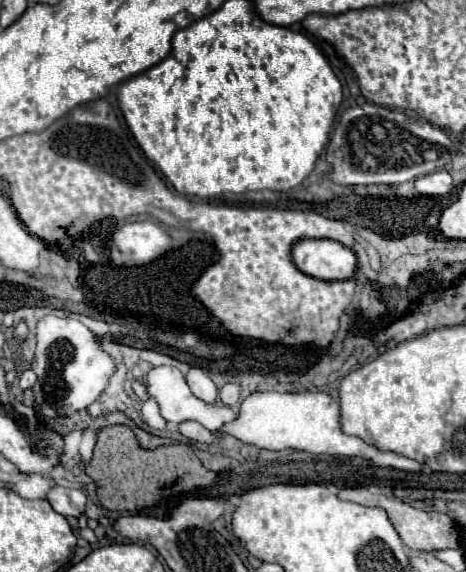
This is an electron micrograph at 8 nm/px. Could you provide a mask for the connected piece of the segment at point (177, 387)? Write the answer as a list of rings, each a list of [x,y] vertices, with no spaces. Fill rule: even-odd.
[[[159,366],[159,368],[153,368],[149,372],[149,378],[147,378],[147,392],[151,398],[155,398],[161,406],[161,416],[169,422],[187,422],[187,420],[195,420],[195,422],[201,422],[207,430],[211,432],[217,432],[221,430],[223,424],[229,424],[237,418],[237,412],[225,404],[205,404],[203,400],[199,400],[197,396],[193,396],[193,392],[189,390],[183,374],[173,368],[173,366]]]

